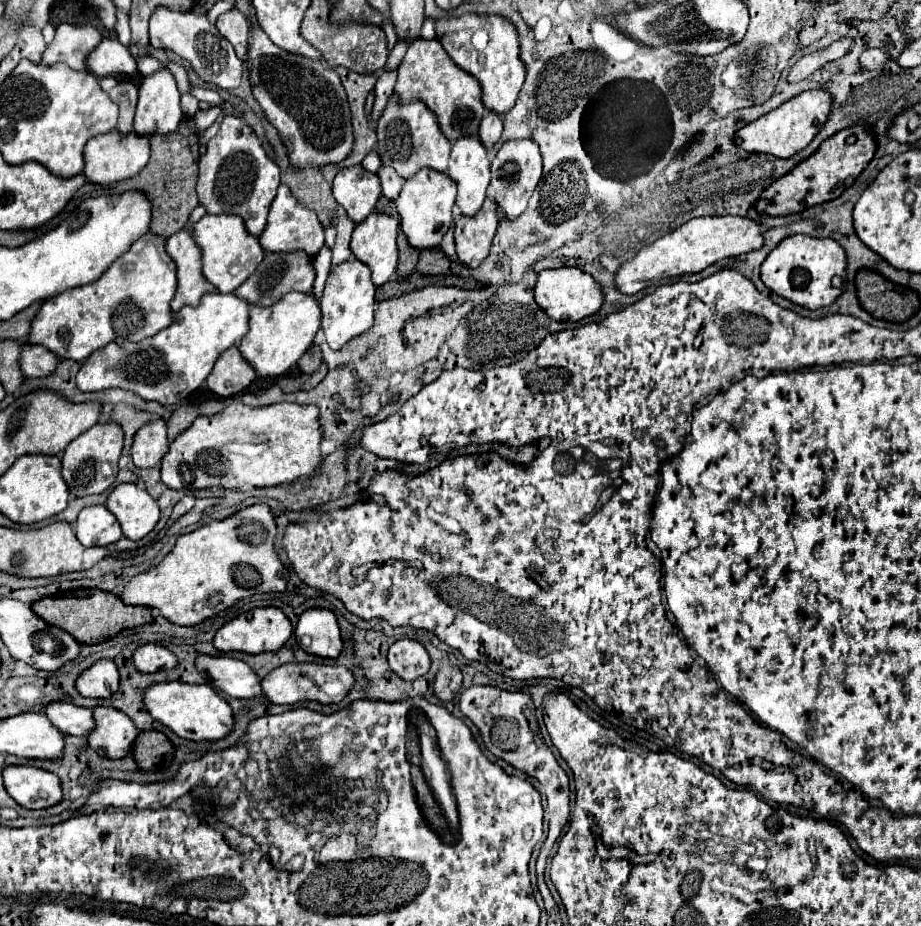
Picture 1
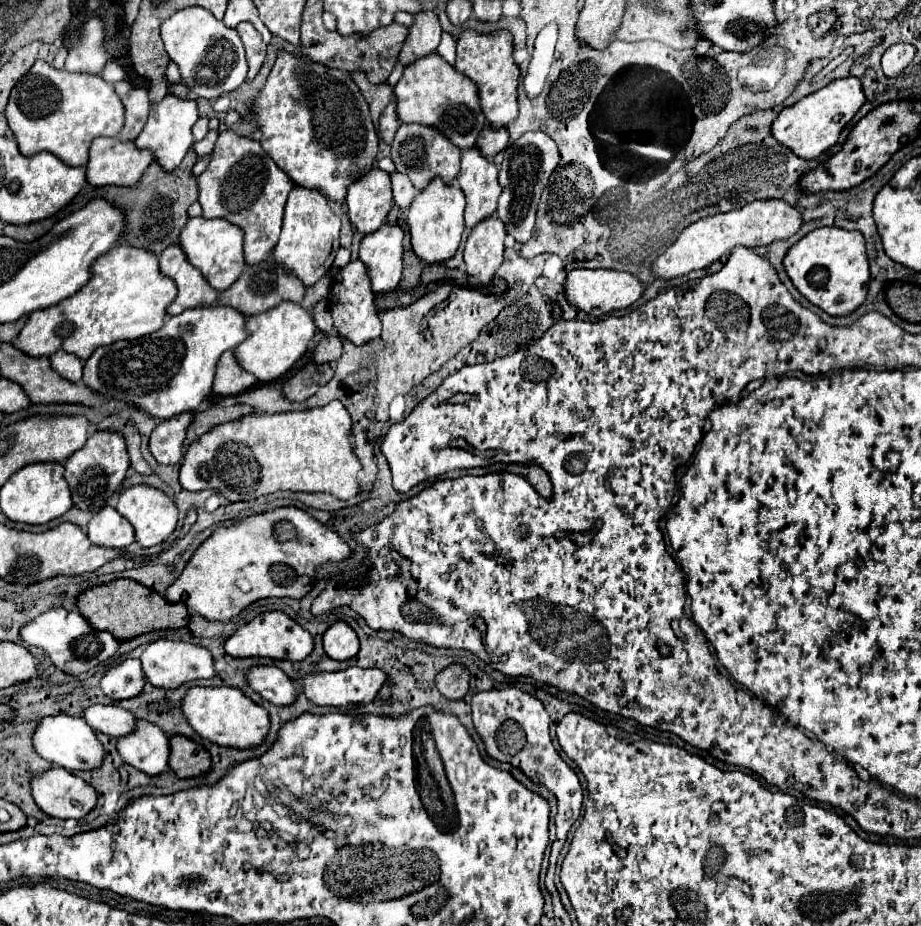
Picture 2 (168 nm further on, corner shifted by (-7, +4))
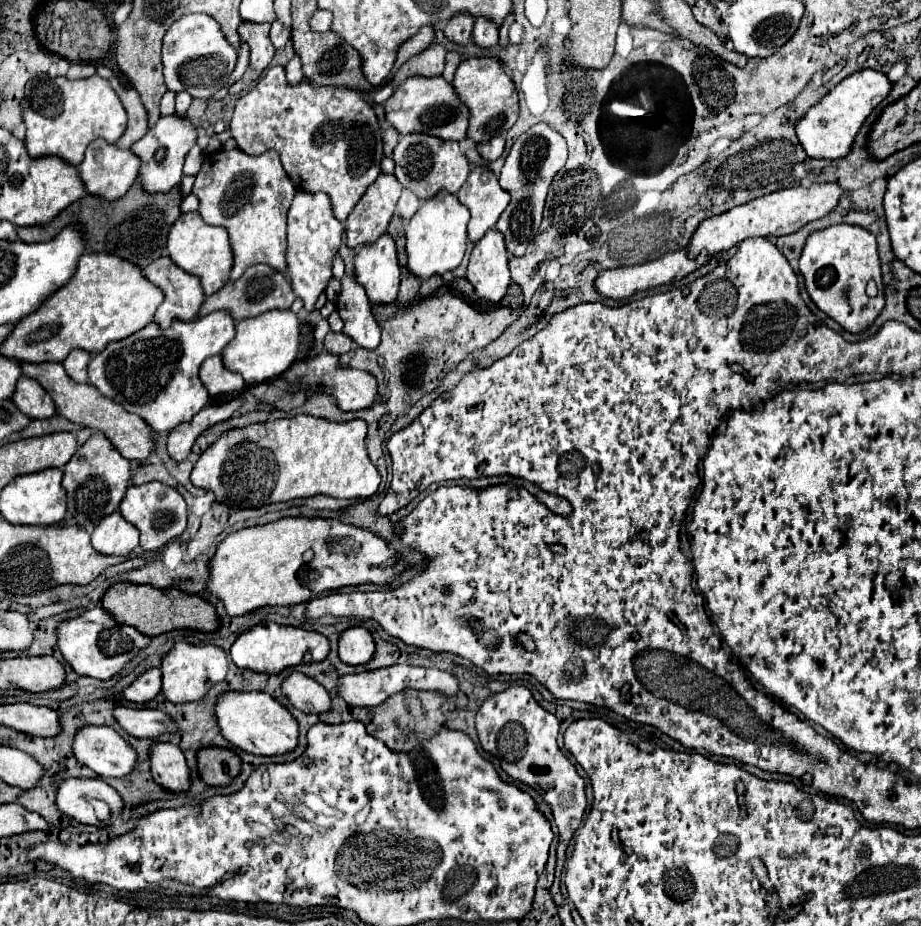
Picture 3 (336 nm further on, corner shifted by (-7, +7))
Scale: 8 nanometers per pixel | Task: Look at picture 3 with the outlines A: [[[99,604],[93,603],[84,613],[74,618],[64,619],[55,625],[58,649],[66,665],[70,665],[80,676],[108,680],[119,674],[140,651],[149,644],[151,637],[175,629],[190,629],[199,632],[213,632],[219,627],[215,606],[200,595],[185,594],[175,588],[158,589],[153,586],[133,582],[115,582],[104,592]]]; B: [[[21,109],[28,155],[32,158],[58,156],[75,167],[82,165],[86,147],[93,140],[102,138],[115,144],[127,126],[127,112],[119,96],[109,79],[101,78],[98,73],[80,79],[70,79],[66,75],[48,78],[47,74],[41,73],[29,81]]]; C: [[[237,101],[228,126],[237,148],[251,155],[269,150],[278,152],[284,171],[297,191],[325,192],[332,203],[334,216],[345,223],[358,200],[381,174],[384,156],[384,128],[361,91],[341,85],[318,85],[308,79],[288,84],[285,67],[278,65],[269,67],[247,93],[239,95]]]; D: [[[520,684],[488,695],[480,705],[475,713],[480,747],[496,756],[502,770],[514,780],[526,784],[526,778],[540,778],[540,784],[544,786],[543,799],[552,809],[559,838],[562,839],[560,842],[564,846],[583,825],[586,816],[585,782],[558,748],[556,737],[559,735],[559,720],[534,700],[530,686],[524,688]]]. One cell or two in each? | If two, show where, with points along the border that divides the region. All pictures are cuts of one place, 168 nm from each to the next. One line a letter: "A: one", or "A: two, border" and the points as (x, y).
A: two, border (98, 605), (121, 625), (132, 625), (141, 633), (150, 637)
B: one
C: one
D: one

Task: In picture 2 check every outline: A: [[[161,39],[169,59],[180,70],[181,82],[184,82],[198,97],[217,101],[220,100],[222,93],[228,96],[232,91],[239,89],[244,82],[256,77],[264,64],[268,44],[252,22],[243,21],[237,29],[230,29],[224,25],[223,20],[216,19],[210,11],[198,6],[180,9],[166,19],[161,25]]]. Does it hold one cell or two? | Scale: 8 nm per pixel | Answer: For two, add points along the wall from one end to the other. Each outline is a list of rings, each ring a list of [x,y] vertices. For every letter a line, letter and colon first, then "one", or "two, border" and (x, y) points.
A: two, border (236, 29), (237, 35), (244, 47), (248, 68), (245, 81)

